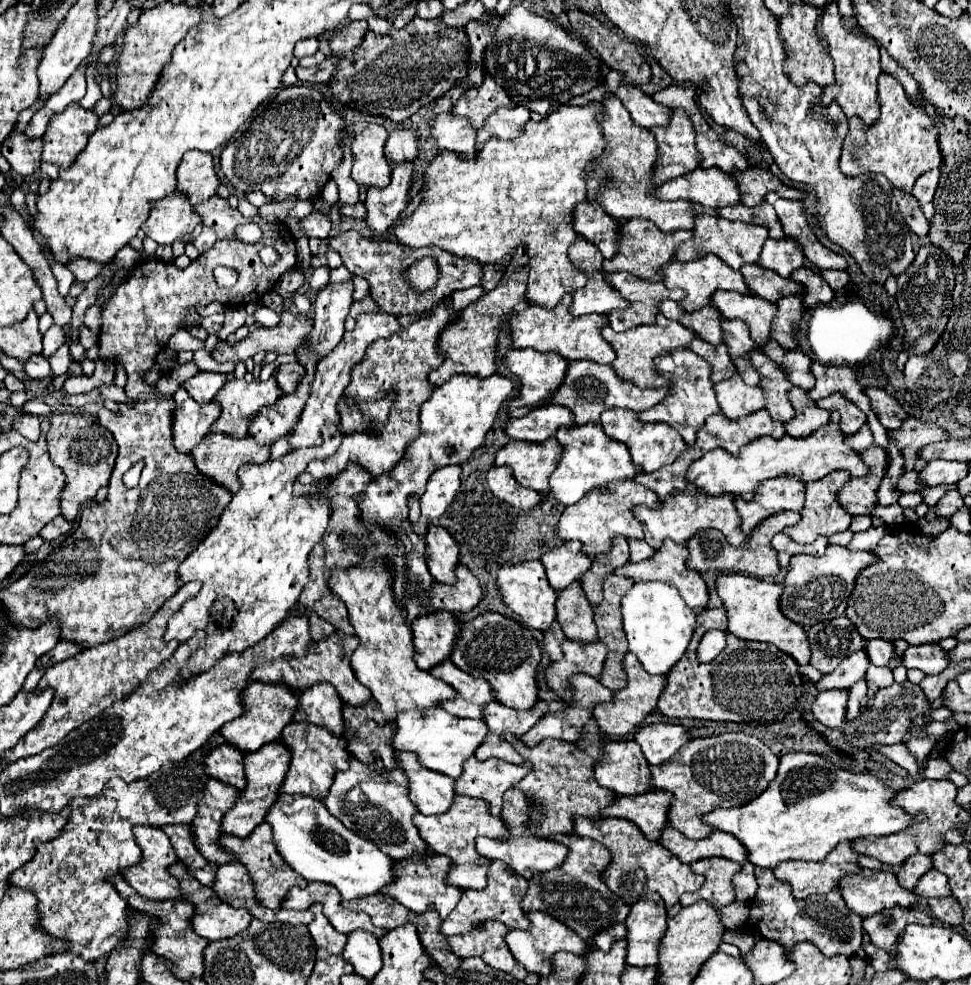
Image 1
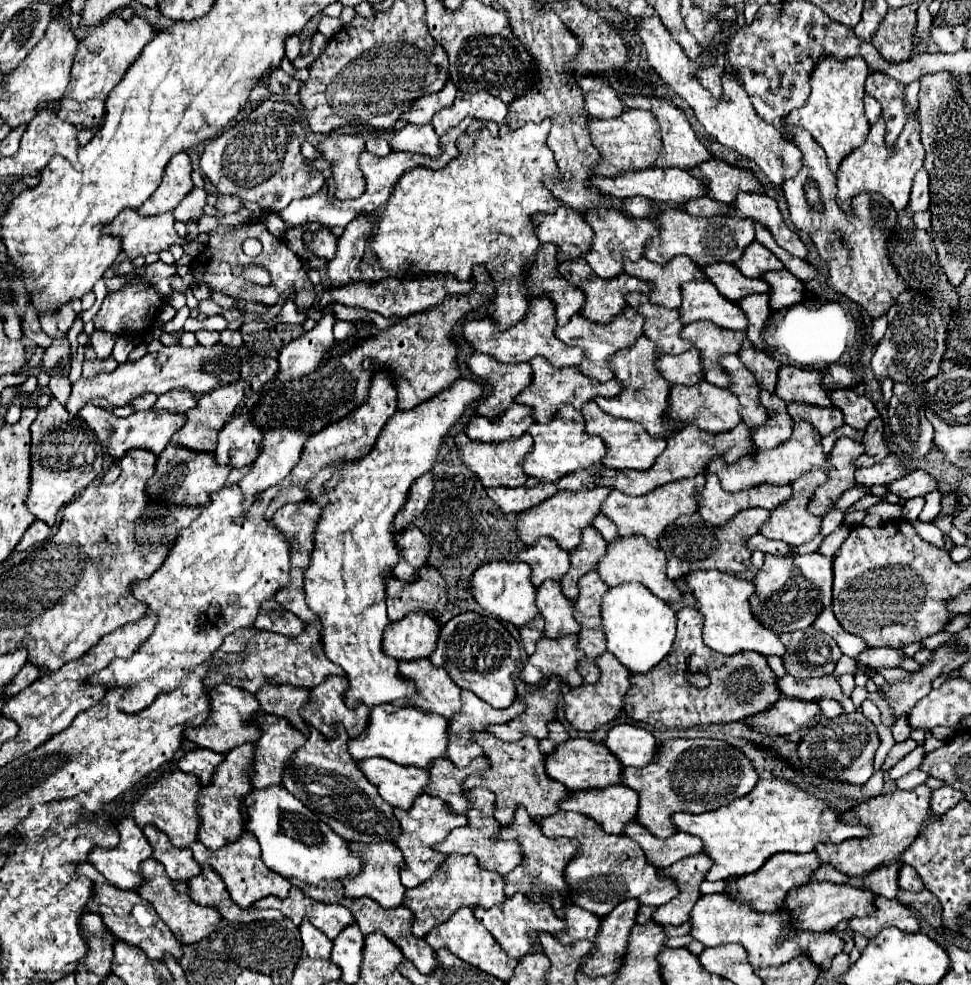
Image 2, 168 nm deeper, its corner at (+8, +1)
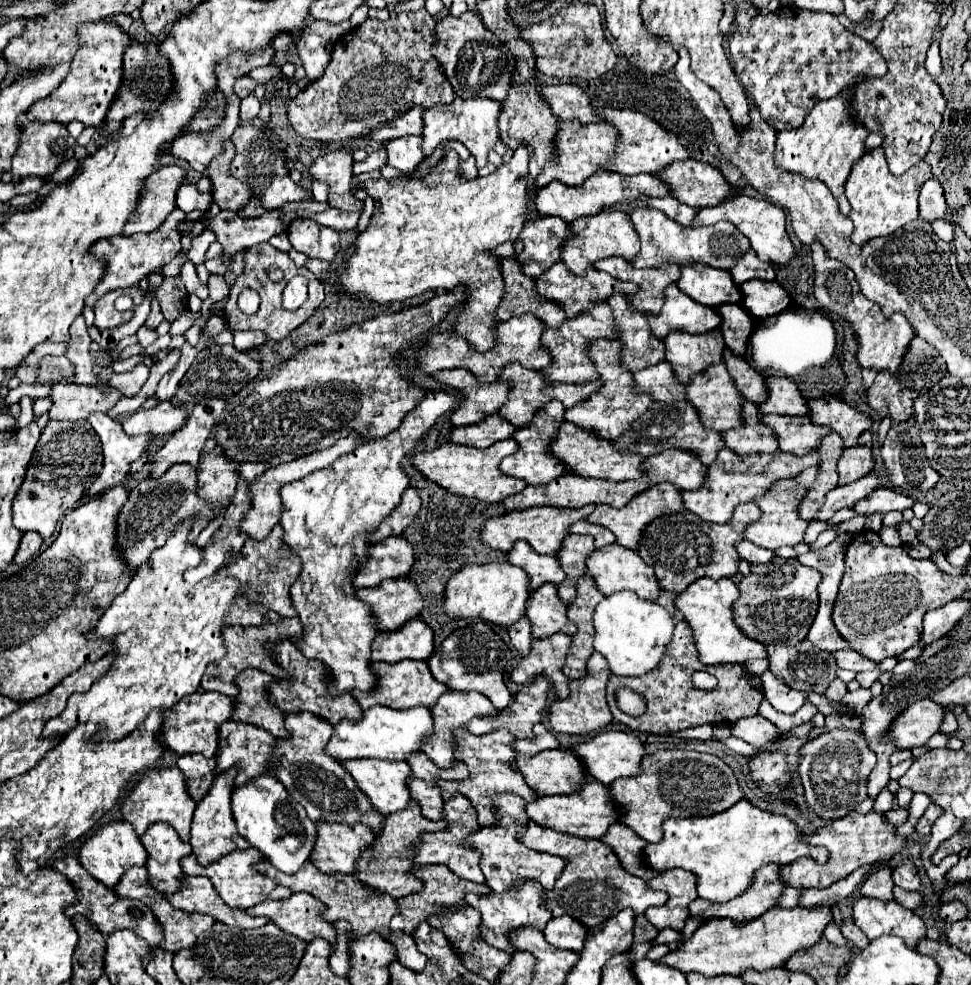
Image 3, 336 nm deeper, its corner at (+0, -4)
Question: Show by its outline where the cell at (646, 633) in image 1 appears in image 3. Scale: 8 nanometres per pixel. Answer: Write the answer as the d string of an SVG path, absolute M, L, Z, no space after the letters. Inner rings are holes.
M616 592L606 596L594 612L596 640L594 648L606 656L612 674L618 676L644 676L654 670L666 656L668 644L674 634L674 620L666 608L656 602L638 598L634 592Z

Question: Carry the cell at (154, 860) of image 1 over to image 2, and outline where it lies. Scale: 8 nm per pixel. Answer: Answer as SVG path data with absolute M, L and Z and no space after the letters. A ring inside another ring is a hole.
M132 817L120 819L116 831L120 843L112 849L92 849L88 863L94 865L114 887L138 889L144 883L138 865L152 855L152 847Z

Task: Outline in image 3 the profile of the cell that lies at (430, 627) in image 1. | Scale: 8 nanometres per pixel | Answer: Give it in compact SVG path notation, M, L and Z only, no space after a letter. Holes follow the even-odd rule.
M414 618L396 632L382 632L372 644L374 662L394 664L404 658L428 660L432 652L434 652L434 632L422 618Z

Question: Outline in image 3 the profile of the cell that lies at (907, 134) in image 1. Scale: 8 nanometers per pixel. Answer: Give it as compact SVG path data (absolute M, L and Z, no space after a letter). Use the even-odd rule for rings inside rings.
M882 146L868 150L858 162L854 162L852 174L848 176L848 182L846 182L846 198L852 206L850 220L854 222L852 242L858 246L864 246L868 240L876 236L888 236L894 230L902 228L904 224L916 220L918 218L918 192L920 192L920 186L928 178L932 178L932 174L926 162L918 162L906 174L894 176L888 170L886 154Z

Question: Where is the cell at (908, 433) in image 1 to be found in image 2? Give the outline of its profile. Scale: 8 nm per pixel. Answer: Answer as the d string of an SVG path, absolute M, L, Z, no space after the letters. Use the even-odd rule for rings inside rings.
M880 417L868 423L868 429L864 431L860 443L864 445L866 451L860 455L860 459L854 461L856 467L870 467L872 463L880 463L888 455L884 439L884 423L880 421Z

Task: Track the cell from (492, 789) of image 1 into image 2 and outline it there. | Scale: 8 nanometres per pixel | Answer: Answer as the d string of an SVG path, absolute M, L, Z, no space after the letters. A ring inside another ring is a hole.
M478 757L474 759L468 767L464 769L458 769L454 767L448 759L440 759L440 761L434 761L432 763L432 769L428 769L432 781L428 783L428 789L424 789L426 795L432 795L432 797L440 797L448 809L452 813L466 813L472 809L472 803L466 801L462 795L462 787L460 783L470 775L470 773L478 773L478 771L484 771L488 769L488 763L484 757Z

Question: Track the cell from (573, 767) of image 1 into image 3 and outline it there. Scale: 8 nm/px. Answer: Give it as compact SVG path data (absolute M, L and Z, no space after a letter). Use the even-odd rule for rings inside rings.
M456 730L456 744L458 744L458 758L468 766L470 776L460 782L458 792L470 798L470 802L478 810L478 822L482 826L494 826L498 822L492 796L502 792L512 792L522 796L526 802L534 802L540 798L524 780L524 774L516 768L516 750L514 750L516 738L508 730L494 730L486 736L474 736L468 730Z

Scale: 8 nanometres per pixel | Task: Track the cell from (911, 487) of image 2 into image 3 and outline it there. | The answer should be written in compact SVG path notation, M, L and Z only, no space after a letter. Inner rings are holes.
M880 488L866 496L864 500L854 504L854 510L862 516L870 516L872 512L890 512L890 510L906 510L912 508L914 500L906 494L902 494L896 488Z

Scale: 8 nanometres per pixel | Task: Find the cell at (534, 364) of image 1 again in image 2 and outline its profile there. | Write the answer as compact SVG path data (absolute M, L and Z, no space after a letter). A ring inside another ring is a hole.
M474 353L466 363L472 375L486 385L484 397L474 409L476 415L498 417L514 403L514 397L530 385L532 373L528 363L502 365L492 357L480 353Z

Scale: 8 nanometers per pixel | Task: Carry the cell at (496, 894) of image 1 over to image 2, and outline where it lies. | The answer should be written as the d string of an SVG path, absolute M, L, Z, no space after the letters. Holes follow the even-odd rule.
M452 853L444 859L444 863L438 867L438 871L428 881L424 881L424 885L418 885L416 889L406 891L404 907L408 907L414 913L412 935L426 937L426 933L430 929L448 921L450 915L454 915L454 911L458 911L464 905L468 905L468 907L482 905L482 907L490 909L494 905L502 905L504 899L506 899L506 895L504 895L502 875L498 875L496 871L480 869L476 857L472 857L472 855Z

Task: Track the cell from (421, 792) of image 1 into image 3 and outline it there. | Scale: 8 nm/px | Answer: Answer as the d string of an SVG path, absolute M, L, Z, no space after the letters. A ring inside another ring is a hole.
M360 758L342 762L344 768L358 782L360 790L368 794L372 806L382 814L394 814L404 810L410 802L410 790L406 780L412 776L408 762L384 762L378 758Z

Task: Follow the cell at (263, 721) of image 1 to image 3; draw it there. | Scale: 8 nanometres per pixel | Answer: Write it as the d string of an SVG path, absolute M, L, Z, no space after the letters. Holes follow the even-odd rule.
M194 692L184 696L176 706L172 706L164 718L162 742L166 748L178 754L194 754L202 752L206 758L214 758L218 750L218 730L220 726L232 718L234 714L234 700L220 694L220 692Z

